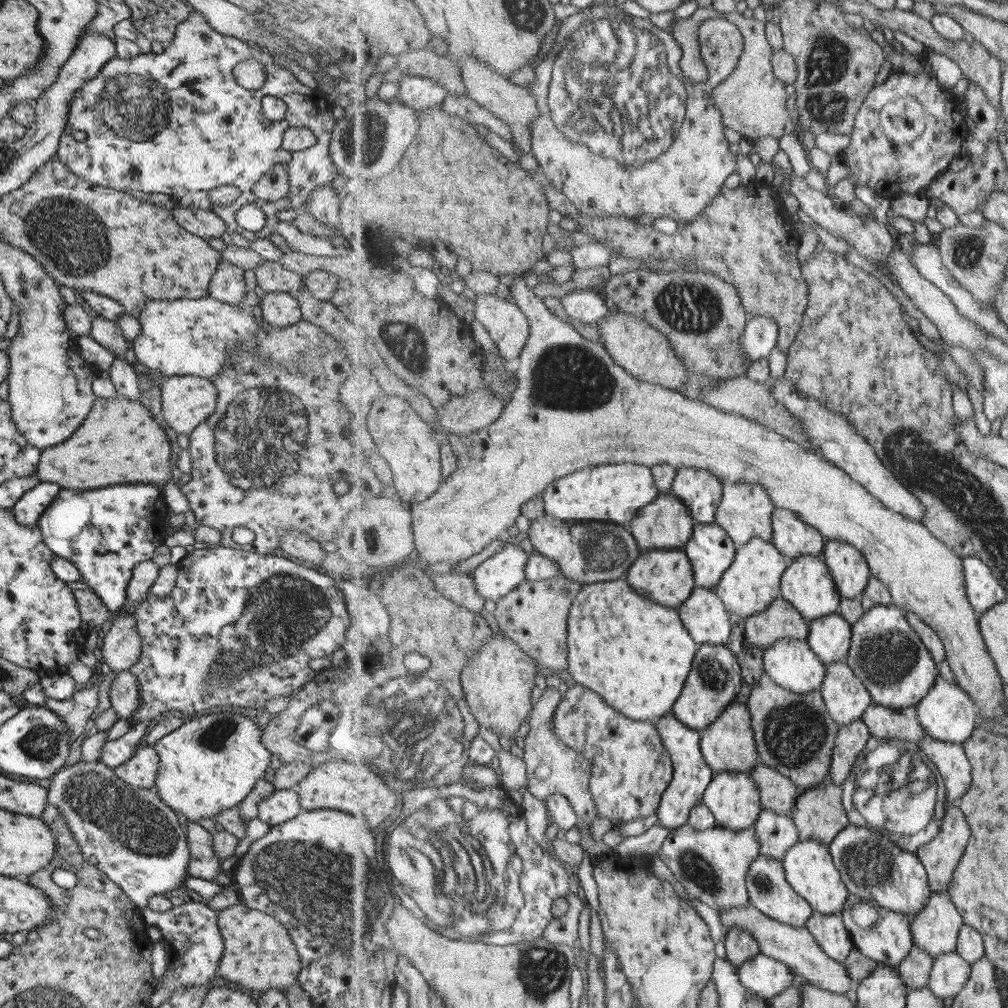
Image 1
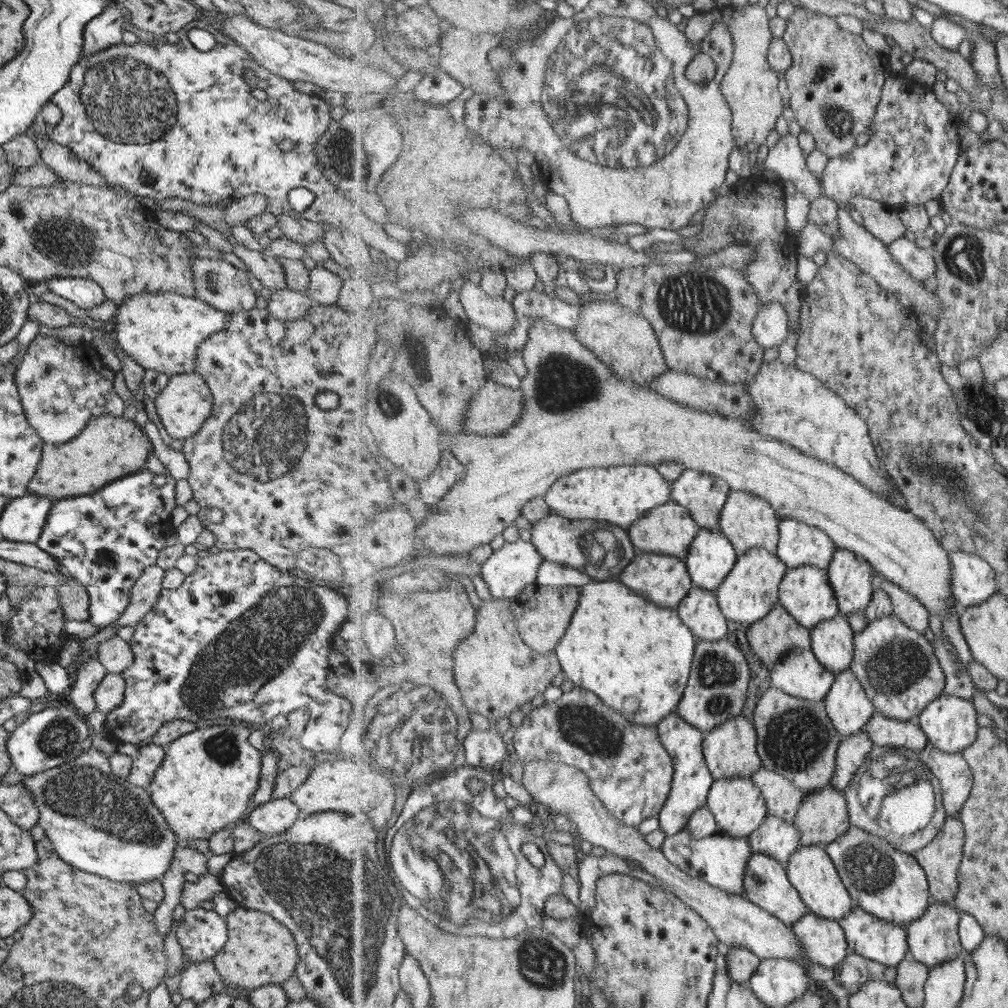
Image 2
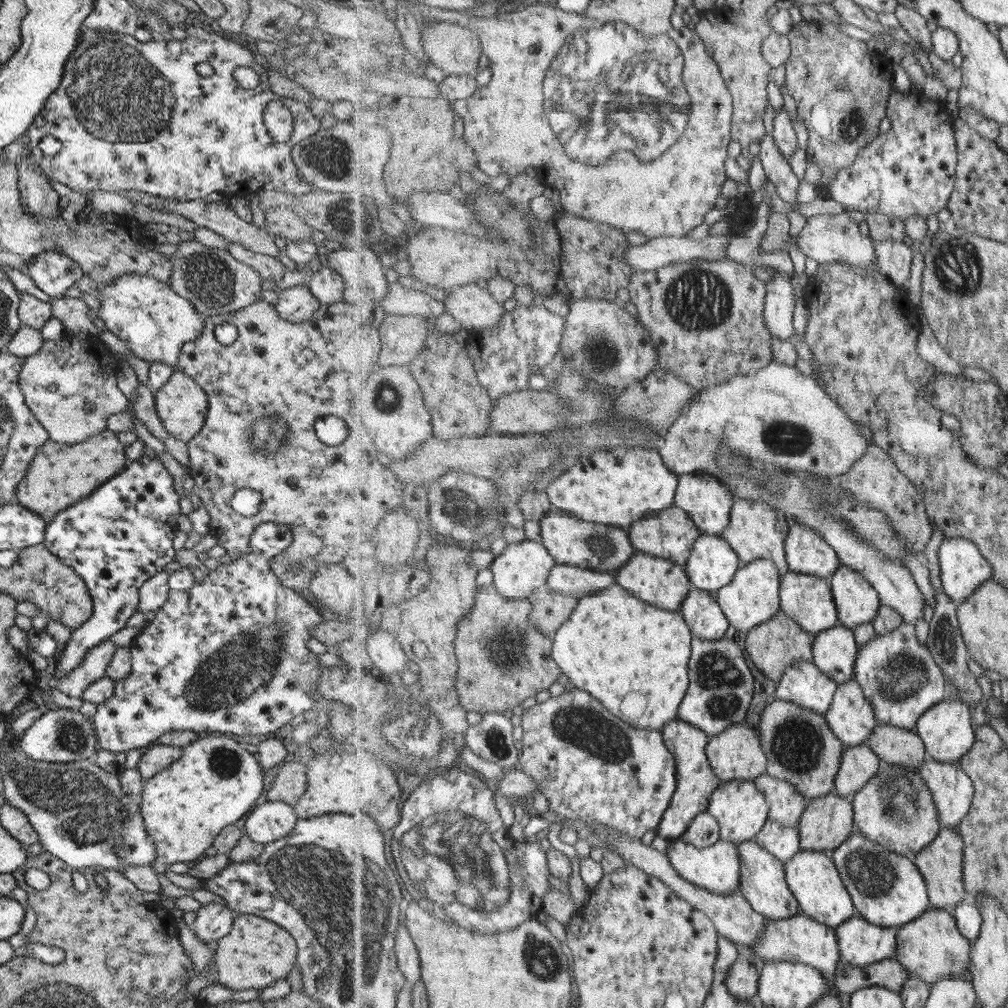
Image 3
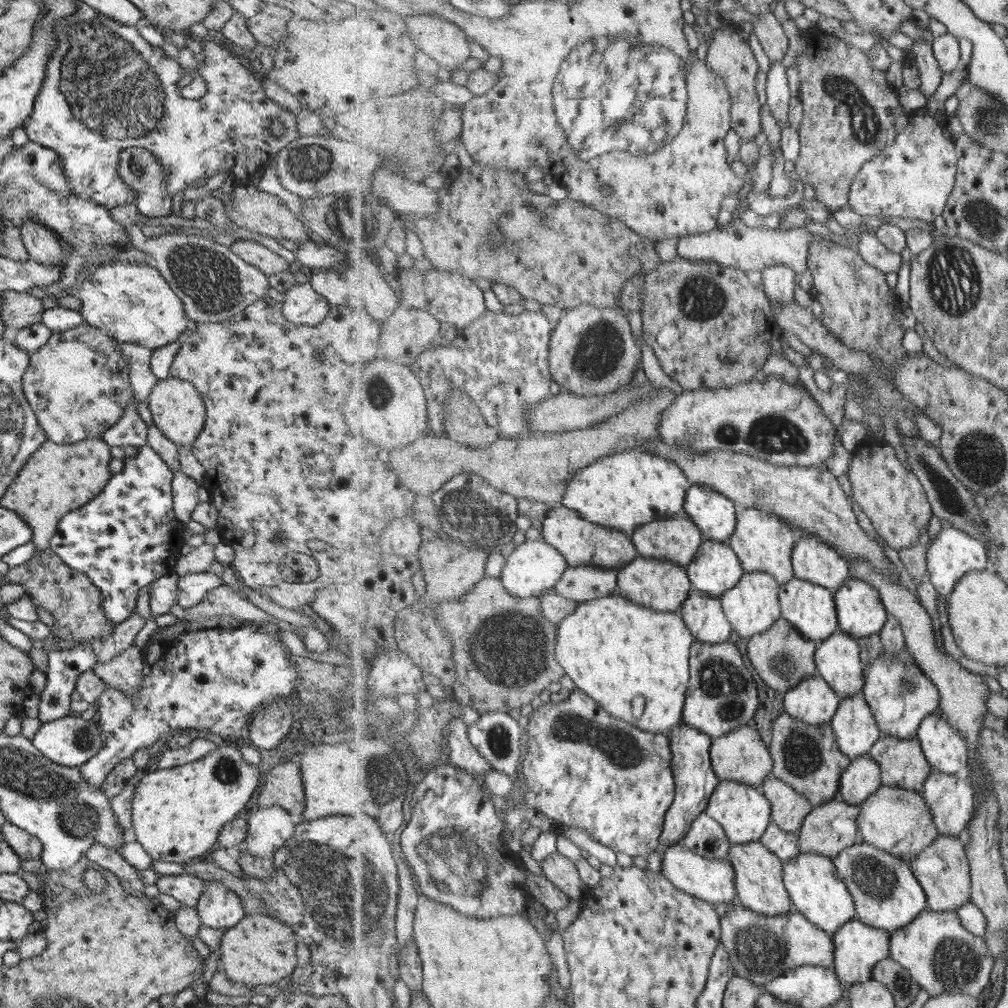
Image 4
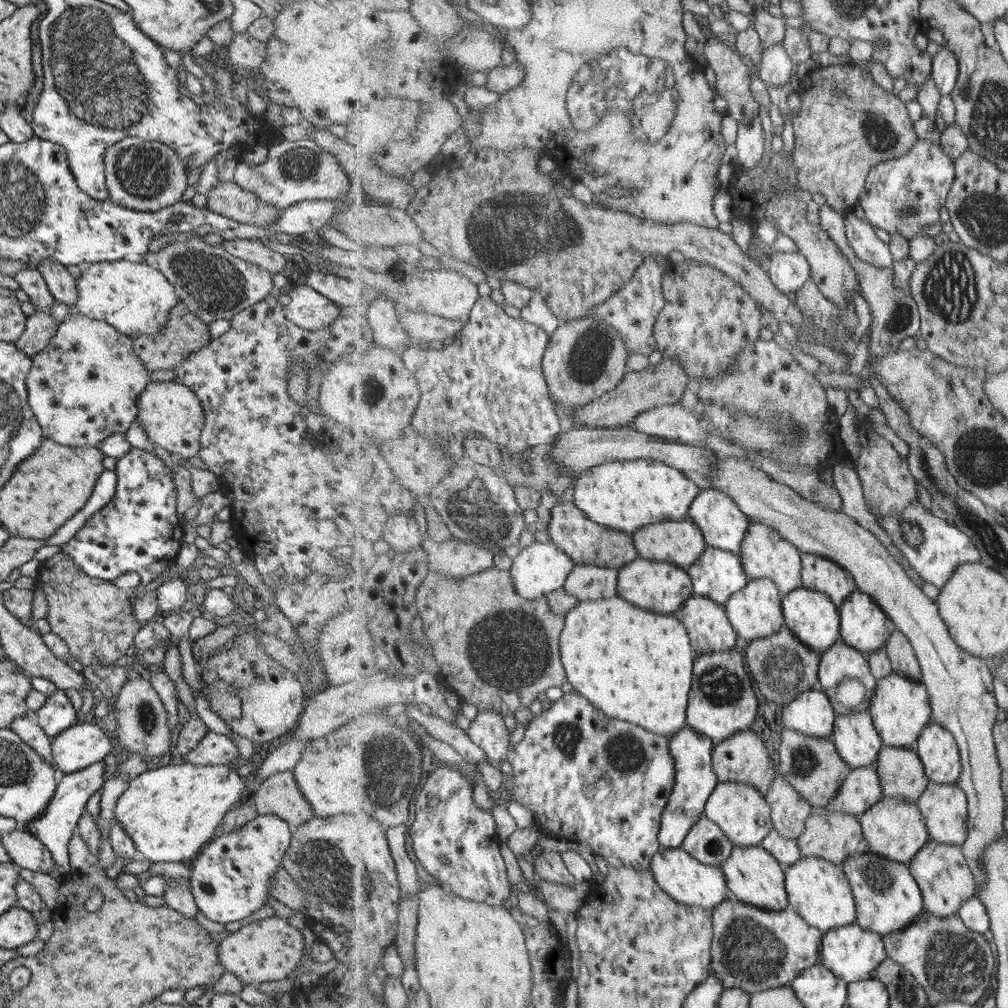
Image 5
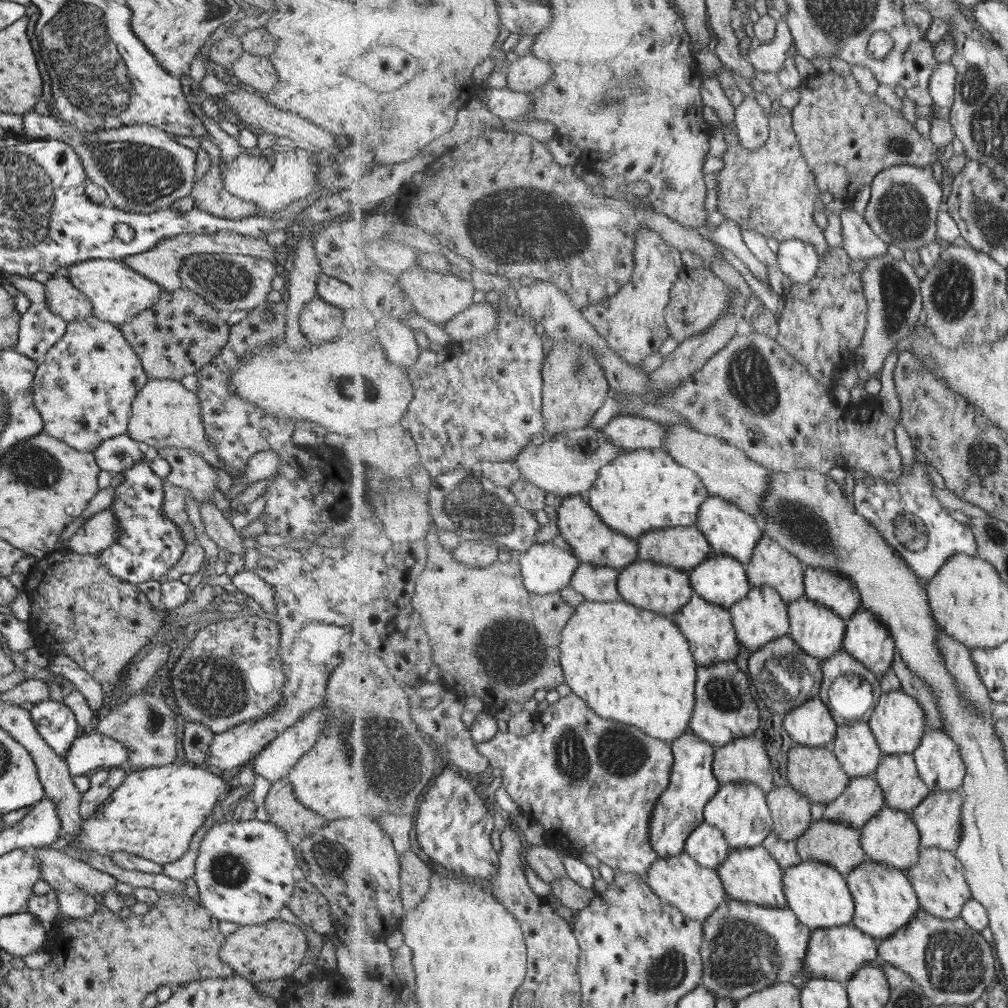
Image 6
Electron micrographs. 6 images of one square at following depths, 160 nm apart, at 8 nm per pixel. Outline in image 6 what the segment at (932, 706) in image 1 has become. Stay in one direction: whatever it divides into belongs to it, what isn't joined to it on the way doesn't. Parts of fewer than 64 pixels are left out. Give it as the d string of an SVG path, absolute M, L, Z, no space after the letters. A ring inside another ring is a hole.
M927 729L913 756L921 779L931 791L961 789L968 771L967 766L959 745L944 729Z

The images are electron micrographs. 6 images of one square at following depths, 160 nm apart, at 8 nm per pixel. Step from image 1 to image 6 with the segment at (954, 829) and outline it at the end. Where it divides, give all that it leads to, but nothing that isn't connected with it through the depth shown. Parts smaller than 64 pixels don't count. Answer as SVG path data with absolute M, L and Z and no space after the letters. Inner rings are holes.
M921 847L920 859L906 873L926 913L947 920L962 917L965 904L972 899L972 889L964 875L964 864L955 852L943 847Z

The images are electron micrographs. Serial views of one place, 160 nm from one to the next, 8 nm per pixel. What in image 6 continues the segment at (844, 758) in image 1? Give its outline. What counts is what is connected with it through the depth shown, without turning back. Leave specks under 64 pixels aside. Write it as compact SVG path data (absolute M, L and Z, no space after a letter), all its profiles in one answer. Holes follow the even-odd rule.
M875 776L852 778L843 794L830 803L812 803L813 821L831 820L862 829L886 806L884 789Z

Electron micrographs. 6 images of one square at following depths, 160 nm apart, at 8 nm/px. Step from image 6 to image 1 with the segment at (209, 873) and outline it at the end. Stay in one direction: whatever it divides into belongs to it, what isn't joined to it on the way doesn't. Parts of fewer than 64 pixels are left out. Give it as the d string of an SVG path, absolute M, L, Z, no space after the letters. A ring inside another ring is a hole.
M295 789L276 790L257 805L256 817L268 826L291 820L301 811ZM188 902L172 906L166 912L153 912L145 906L139 909L142 921L147 926L157 927L161 931L159 940L167 957L166 972L173 977L177 988L208 985L217 974L219 959L224 949L223 939L216 925L213 909L200 902Z

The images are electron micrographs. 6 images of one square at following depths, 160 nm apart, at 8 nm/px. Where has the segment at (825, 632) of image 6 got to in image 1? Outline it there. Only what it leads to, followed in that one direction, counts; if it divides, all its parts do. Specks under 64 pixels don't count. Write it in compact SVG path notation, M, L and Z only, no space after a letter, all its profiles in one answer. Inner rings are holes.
M798 556L791 558L788 568L782 576L782 594L809 622L837 613L840 610L842 596L834 576L823 556Z

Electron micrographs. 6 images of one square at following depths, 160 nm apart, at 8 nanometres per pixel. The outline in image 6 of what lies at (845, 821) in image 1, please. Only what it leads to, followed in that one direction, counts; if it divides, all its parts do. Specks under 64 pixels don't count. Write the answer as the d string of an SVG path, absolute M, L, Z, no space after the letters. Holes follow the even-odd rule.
M831 820L812 821L812 826L797 840L798 852L805 862L823 862L836 868L841 874L846 876L868 859L861 844L861 837L862 831L859 828L853 828Z

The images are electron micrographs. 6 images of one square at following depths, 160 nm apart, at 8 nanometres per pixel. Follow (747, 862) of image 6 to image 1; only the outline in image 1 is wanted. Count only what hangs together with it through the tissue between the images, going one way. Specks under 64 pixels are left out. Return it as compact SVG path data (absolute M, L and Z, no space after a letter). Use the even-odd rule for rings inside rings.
M759 856L755 859L748 872L747 881L751 904L766 916L773 917L783 924L790 924L797 928L805 927L815 912L812 904L809 904L809 901L805 900L792 884L789 884L784 864L774 857Z

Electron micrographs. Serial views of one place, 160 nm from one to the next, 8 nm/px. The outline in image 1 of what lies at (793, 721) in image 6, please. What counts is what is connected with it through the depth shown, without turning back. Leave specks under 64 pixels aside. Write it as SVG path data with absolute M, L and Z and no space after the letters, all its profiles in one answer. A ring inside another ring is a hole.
M779 640L763 652L764 672L782 688L796 694L821 690L826 665L812 650L808 640Z

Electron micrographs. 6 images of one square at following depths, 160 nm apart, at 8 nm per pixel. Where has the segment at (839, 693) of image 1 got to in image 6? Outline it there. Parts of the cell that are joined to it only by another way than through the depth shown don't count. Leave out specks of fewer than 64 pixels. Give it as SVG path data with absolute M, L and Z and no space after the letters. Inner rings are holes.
M851 721L839 726L831 747L851 778L875 776L885 755L869 721Z

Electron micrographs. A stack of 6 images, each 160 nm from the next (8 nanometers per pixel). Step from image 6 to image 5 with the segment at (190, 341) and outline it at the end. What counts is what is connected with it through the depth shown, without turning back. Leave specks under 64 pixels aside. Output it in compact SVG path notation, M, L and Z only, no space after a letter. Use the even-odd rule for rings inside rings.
M181 301L171 307L160 331L129 337L133 352L146 370L172 370L172 368L181 364L190 352L197 352L212 339L207 330L207 323L193 314Z

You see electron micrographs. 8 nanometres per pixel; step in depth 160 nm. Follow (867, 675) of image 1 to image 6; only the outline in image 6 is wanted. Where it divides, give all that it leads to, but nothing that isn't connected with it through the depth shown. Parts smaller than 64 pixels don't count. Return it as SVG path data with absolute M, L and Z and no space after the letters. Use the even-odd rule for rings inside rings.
M903 690L883 692L869 723L885 755L914 753L928 729L925 709Z

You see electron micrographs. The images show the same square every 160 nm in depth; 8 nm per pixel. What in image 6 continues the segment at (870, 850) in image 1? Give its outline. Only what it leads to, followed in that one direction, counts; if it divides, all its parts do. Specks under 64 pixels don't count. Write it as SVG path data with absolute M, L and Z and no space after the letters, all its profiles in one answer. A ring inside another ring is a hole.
M867 859L845 877L856 900L853 925L873 938L884 940L895 935L916 918L917 910L921 908L910 878L899 868Z

